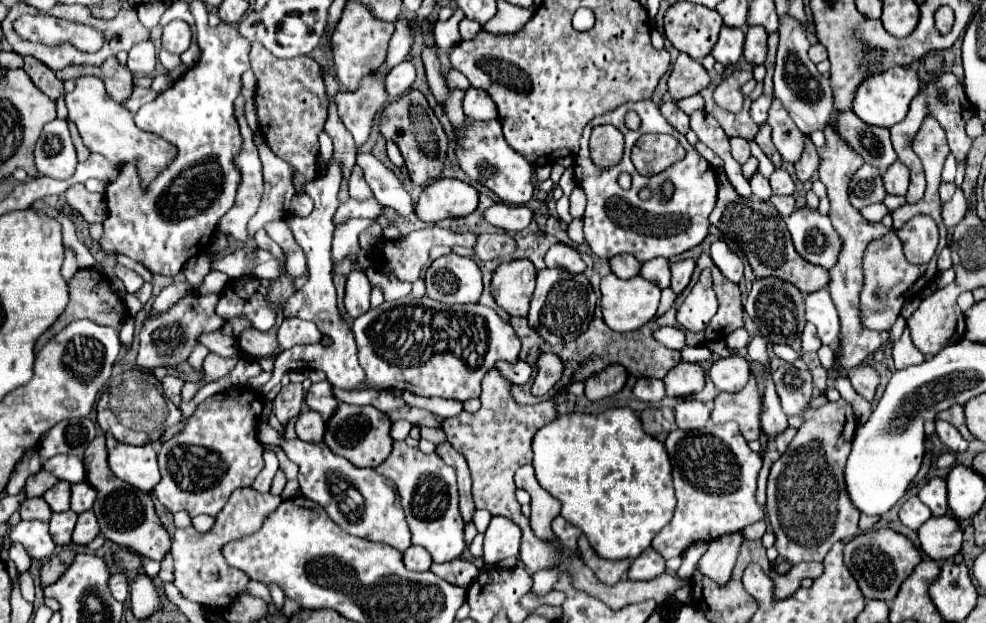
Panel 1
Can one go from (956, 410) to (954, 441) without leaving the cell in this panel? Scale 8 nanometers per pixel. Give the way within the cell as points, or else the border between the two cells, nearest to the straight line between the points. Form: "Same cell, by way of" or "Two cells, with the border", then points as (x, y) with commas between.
Two cells, with the border (935, 420), (948, 421), (949, 423), (951, 423), (951, 425), (954, 425), (956, 427)

